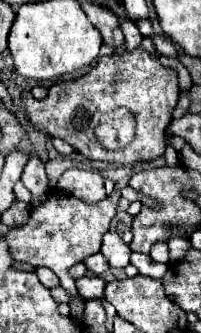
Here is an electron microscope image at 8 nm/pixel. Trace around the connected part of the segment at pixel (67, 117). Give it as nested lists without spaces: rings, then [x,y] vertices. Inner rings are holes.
[[[136,48],[132,52],[114,52],[110,56],[102,56],[98,64],[86,72],[84,76],[70,82],[56,82],[48,88],[48,96],[44,100],[36,100],[30,90],[22,90],[20,104],[26,112],[28,122],[56,138],[64,138],[76,152],[90,160],[100,160],[116,166],[132,164],[136,160],[154,160],[166,150],[164,130],[170,122],[170,114],[178,102],[180,86],[178,74],[172,68],[156,62],[148,52]],[[112,108],[128,108],[136,116],[136,140],[122,148],[120,152],[104,152],[96,138],[92,136],[92,128],[96,128],[96,120],[104,112],[112,112]]]

